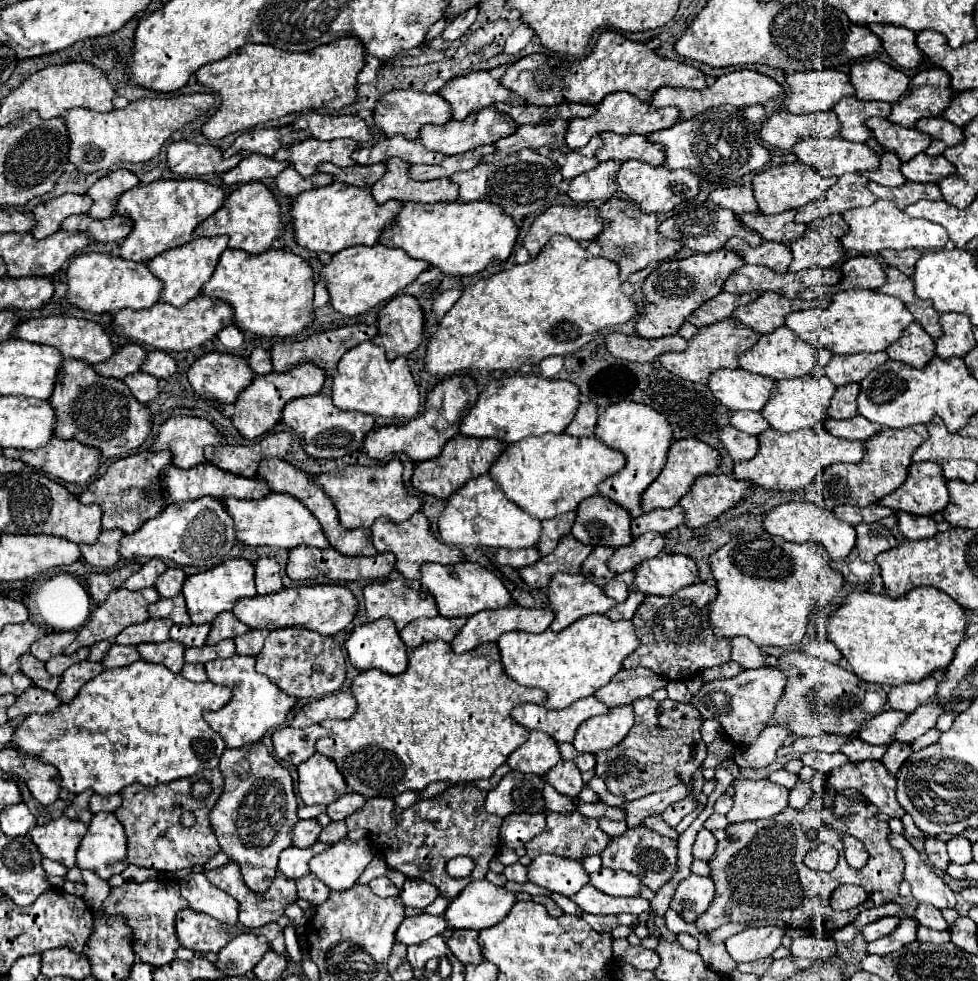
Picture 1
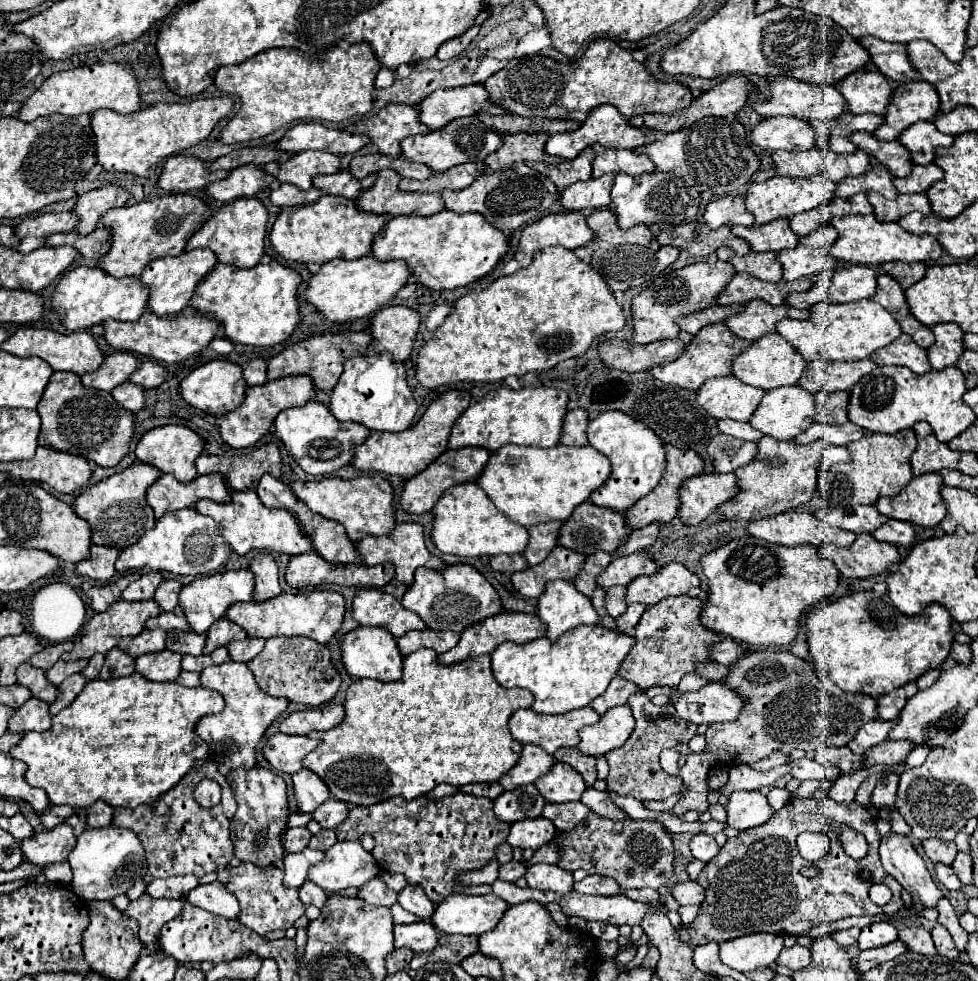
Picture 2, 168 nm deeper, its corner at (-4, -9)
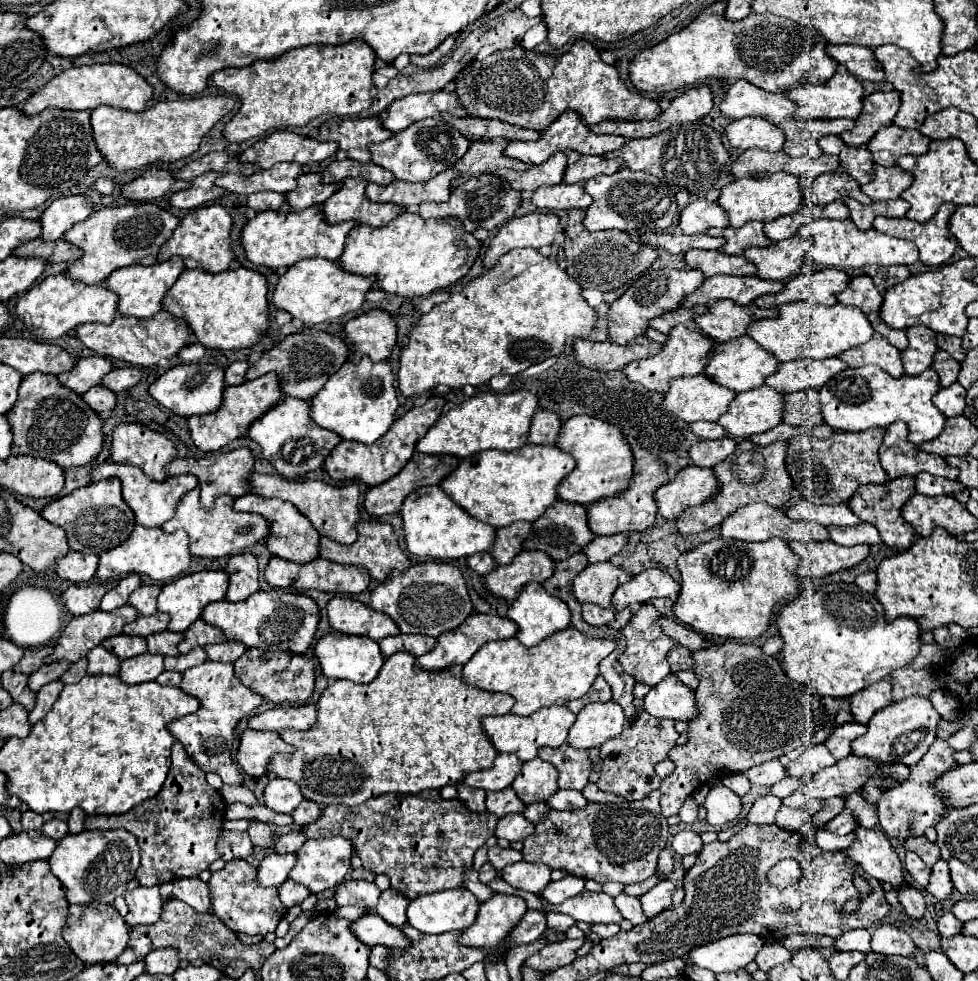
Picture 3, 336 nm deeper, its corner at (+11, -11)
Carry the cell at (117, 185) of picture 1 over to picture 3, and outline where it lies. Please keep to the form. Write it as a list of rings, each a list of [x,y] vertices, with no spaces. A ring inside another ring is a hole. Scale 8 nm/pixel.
[[[82,195],[74,197],[60,197],[46,207],[46,211],[40,215],[42,225],[42,239],[44,241],[56,241],[60,239],[74,223],[84,221],[92,213],[92,201]]]

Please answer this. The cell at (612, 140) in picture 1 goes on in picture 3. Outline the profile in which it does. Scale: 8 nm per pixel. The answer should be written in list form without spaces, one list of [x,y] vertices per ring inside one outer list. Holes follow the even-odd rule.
[[[568,151],[568,165],[564,171],[564,183],[586,183],[596,175],[612,175],[620,169],[620,159],[604,157],[586,157],[574,151]]]

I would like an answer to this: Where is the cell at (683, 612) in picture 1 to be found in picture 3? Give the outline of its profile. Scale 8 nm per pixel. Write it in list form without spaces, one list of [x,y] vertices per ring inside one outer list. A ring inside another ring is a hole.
[[[644,603],[632,615],[632,619],[628,621],[628,625],[622,629],[622,635],[626,639],[626,651],[620,655],[620,665],[636,681],[646,683],[650,687],[654,687],[656,683],[660,683],[660,679],[664,679],[670,673],[670,665],[666,661],[666,653],[676,645],[674,639],[670,639],[668,635],[664,635],[664,631],[660,631],[660,623],[656,623],[658,617],[660,617],[658,609],[654,605]]]

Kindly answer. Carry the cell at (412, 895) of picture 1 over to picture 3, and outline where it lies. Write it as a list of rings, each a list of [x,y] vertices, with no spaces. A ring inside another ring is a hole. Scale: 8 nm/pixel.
[[[386,889],[378,899],[376,913],[390,925],[402,927],[406,923],[406,907],[408,907],[408,899],[404,899],[404,895],[400,895],[394,889]]]

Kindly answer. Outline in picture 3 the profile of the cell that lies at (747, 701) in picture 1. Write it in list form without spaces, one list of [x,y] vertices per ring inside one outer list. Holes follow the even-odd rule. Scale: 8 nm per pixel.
[[[670,673],[648,691],[648,695],[644,697],[644,711],[654,717],[690,721],[692,717],[696,717],[694,691],[688,689],[680,679],[676,679],[674,673]]]

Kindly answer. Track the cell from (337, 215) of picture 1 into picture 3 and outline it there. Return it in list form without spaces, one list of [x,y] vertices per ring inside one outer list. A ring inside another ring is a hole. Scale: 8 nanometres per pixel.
[[[320,207],[308,209],[308,219],[304,221],[298,213],[280,213],[280,211],[264,211],[250,219],[240,231],[240,243],[250,263],[264,265],[270,269],[290,267],[292,263],[306,257],[322,257],[328,261],[336,261],[346,243],[348,231],[354,227],[354,221],[344,221],[336,225],[328,225]]]

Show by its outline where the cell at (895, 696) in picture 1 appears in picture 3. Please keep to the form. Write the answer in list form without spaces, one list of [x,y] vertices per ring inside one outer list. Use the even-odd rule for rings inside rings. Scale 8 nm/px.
[[[880,681],[880,683],[872,683],[872,687],[864,687],[864,691],[858,691],[856,695],[850,697],[850,711],[854,715],[856,723],[866,725],[870,721],[870,717],[890,705],[892,695],[890,695],[890,683],[888,681]]]

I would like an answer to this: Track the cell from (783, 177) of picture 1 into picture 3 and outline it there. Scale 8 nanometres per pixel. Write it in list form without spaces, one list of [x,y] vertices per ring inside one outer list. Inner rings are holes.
[[[772,173],[766,177],[742,177],[728,183],[718,197],[718,205],[726,211],[732,227],[742,227],[748,221],[768,223],[776,217],[796,213],[802,203],[802,191],[798,177],[788,173]]]

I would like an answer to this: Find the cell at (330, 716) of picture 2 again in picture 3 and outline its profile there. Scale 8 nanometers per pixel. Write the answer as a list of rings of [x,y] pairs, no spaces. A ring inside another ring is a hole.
[[[276,705],[248,719],[250,729],[268,729],[268,731],[308,729],[312,727],[312,723],[316,723],[314,705]]]

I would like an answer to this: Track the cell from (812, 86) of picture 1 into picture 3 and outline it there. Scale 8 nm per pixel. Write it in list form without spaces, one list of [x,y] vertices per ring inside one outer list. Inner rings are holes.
[[[736,81],[726,89],[720,103],[720,113],[730,119],[740,117],[762,117],[774,125],[782,119],[792,117],[796,103],[792,103],[784,93],[768,93],[752,87],[748,81]]]

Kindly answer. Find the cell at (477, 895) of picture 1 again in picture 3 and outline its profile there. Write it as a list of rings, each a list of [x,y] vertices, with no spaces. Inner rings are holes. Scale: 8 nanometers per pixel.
[[[464,887],[424,893],[408,903],[408,923],[422,933],[464,931],[476,919],[478,899]]]

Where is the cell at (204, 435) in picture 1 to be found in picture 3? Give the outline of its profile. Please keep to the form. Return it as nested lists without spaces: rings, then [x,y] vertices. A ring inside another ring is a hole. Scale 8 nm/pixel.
[[[120,423],[112,431],[110,459],[122,465],[136,465],[146,477],[164,481],[164,467],[176,457],[176,449],[162,433],[150,431],[140,423]]]

